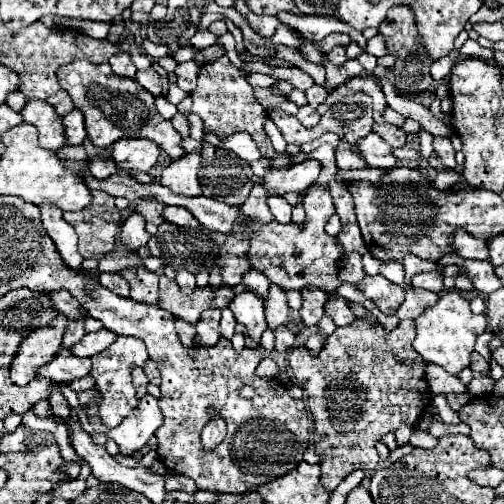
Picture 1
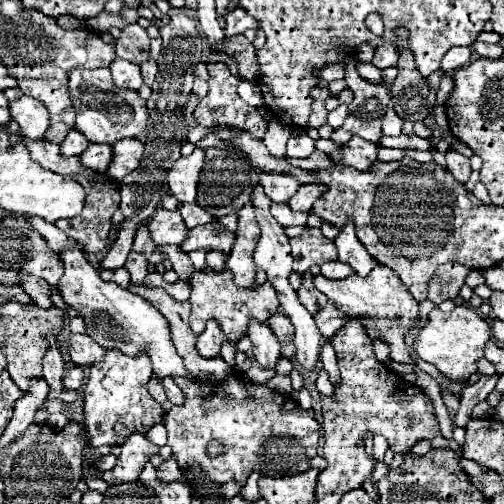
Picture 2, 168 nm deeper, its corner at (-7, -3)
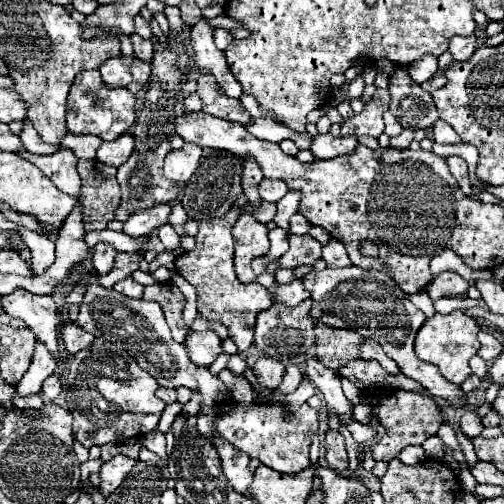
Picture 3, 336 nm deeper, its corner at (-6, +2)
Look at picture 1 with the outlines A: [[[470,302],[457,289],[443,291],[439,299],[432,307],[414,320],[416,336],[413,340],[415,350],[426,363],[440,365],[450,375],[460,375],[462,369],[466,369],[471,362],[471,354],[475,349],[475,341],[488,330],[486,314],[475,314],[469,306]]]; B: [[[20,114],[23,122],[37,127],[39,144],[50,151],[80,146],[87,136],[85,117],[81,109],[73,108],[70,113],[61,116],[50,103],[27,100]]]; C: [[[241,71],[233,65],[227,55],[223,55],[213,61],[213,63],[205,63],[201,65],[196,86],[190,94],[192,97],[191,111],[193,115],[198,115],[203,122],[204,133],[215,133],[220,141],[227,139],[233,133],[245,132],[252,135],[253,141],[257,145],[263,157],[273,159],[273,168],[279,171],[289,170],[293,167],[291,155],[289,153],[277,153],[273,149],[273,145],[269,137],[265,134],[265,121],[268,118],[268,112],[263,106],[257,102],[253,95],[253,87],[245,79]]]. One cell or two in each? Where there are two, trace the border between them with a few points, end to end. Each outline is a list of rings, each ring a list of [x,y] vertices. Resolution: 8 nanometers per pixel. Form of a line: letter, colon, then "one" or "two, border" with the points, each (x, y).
A: one
B: two, border (63, 116), (62, 124), (66, 139), (70, 145)
C: one

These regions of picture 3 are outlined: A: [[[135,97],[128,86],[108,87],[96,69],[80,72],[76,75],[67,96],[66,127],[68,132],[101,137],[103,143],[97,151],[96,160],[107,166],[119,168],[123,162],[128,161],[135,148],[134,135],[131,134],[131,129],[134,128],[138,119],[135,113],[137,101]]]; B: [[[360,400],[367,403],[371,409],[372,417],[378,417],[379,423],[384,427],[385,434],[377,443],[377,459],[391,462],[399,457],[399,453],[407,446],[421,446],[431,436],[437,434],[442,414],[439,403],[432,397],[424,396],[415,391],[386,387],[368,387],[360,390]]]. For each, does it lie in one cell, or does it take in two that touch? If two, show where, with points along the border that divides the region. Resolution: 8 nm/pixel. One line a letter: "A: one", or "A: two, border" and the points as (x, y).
A: two, border (130, 132), (123, 132), (112, 140), (103, 141)
B: one

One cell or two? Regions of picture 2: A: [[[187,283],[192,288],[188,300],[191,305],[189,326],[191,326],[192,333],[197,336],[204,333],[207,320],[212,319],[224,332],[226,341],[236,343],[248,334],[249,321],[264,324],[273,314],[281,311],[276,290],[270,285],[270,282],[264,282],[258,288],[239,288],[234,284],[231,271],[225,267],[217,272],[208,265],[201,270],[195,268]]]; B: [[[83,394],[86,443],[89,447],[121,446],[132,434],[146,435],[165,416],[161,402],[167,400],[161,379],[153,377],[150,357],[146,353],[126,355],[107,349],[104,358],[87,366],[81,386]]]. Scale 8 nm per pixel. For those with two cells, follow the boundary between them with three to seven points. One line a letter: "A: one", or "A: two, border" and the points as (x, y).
A: one
B: two, border (153, 377), (147, 383), (148, 392), (159, 403)

